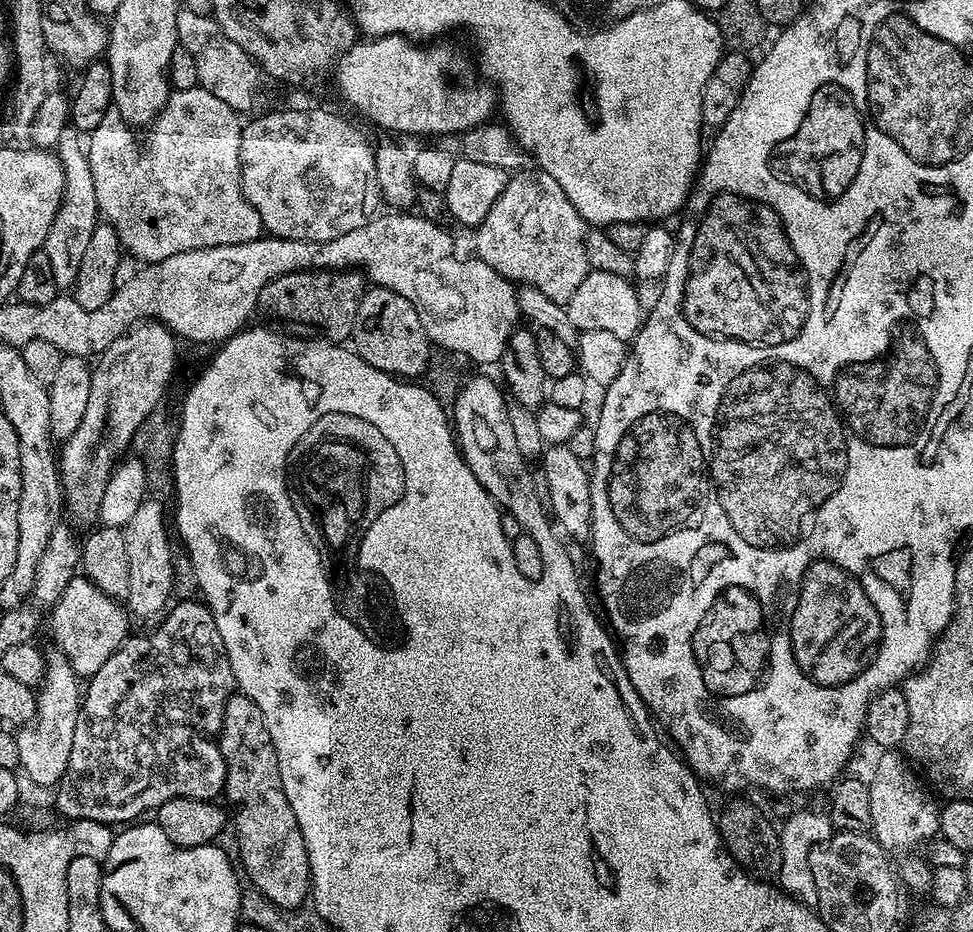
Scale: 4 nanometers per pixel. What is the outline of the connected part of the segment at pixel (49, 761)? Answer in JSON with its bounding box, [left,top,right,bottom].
[15,650,82,786]

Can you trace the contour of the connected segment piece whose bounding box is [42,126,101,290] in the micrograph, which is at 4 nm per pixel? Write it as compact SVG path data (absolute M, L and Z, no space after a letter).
M72 126L64 128L55 144L54 155L60 160L64 171L64 197L58 206L58 214L54 214L54 222L44 240L42 251L50 258L57 289L68 290L75 285L78 266L82 266L82 257L86 245L90 243L90 234L94 234L101 214L94 194L94 174L90 174L88 150L81 133Z

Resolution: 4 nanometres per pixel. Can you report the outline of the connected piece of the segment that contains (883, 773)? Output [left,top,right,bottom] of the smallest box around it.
[868,749,940,850]

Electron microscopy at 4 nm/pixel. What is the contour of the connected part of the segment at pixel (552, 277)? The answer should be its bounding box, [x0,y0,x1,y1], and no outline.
[475,170,590,305]

